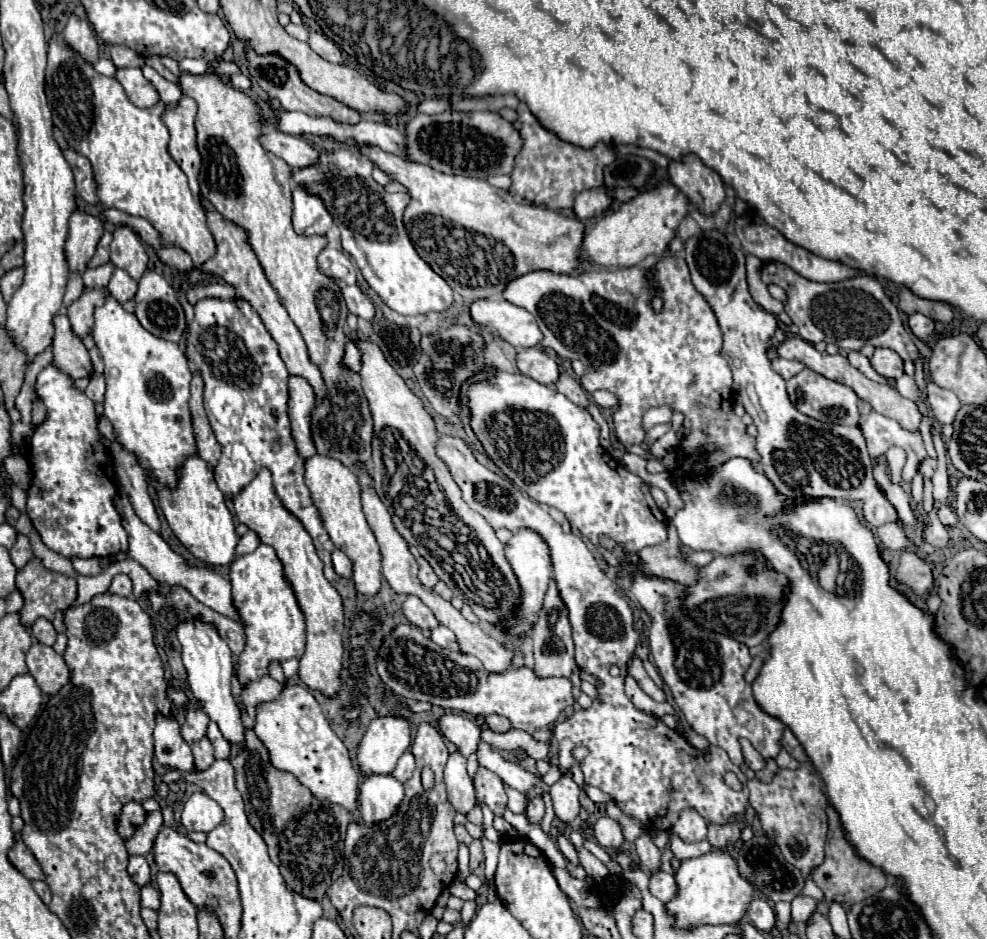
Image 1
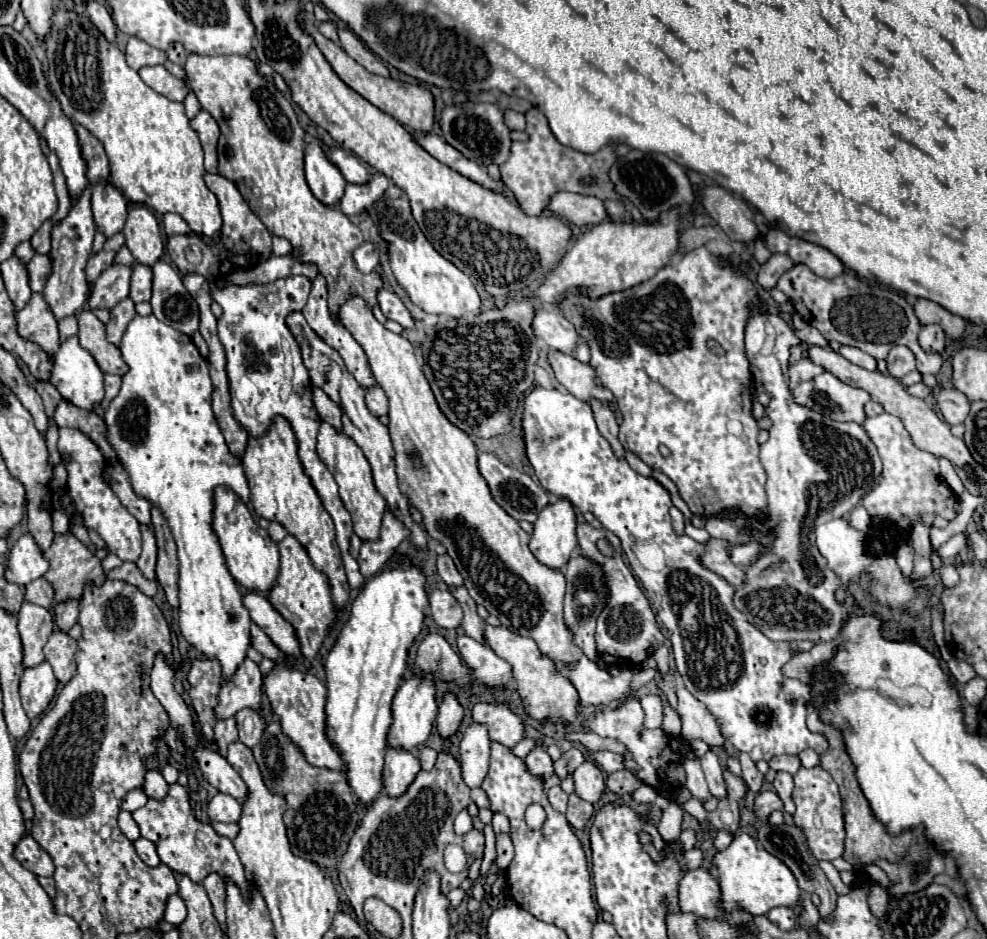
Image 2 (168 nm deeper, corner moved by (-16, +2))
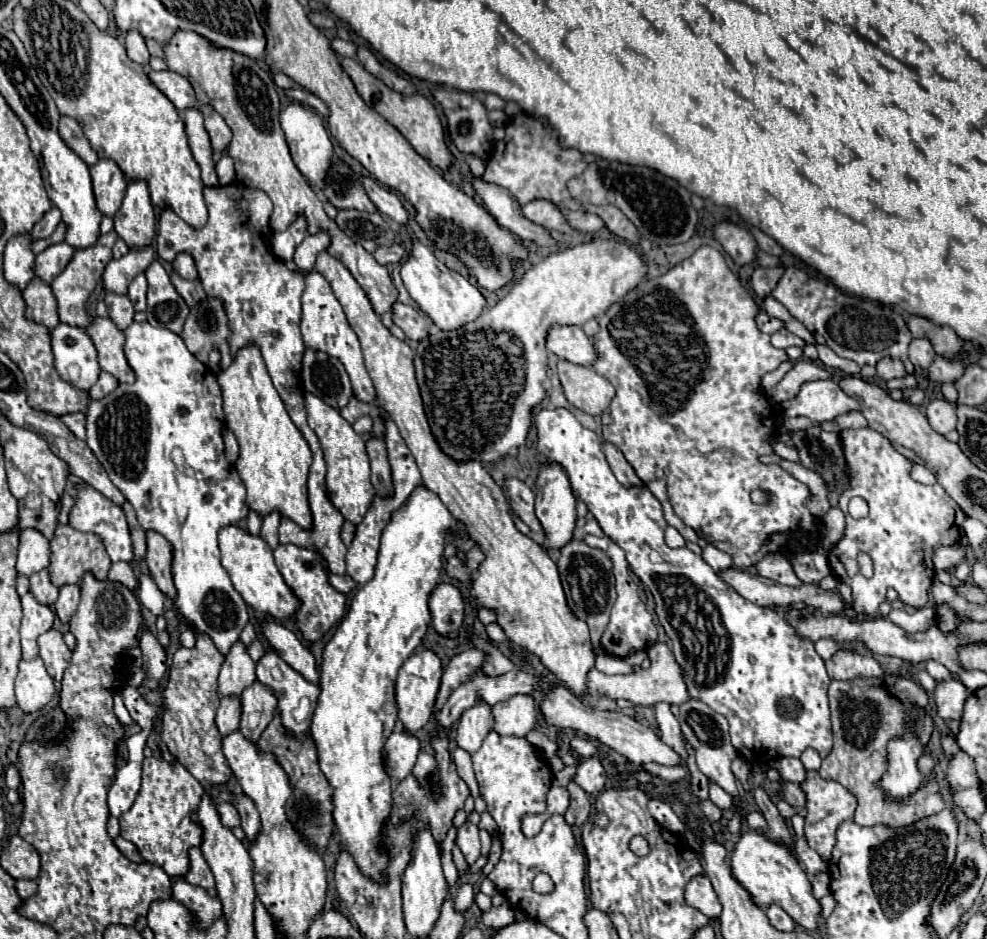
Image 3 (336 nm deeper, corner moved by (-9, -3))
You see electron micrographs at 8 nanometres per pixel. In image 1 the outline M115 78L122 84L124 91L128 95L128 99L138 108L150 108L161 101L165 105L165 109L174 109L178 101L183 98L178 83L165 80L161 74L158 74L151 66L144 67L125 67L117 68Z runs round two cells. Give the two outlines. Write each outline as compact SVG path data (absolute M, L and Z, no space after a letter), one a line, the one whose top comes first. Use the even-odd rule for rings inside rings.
M144 65L144 67L141 67L141 70L145 78L150 81L154 87L156 87L161 102L165 105L165 109L174 109L178 104L178 101L183 98L183 94L178 83L165 80L163 76L158 74L158 72L156 72L154 68L151 68L151 66Z
M141 67L117 68L115 78L138 108L150 108L161 101L156 87L145 78Z

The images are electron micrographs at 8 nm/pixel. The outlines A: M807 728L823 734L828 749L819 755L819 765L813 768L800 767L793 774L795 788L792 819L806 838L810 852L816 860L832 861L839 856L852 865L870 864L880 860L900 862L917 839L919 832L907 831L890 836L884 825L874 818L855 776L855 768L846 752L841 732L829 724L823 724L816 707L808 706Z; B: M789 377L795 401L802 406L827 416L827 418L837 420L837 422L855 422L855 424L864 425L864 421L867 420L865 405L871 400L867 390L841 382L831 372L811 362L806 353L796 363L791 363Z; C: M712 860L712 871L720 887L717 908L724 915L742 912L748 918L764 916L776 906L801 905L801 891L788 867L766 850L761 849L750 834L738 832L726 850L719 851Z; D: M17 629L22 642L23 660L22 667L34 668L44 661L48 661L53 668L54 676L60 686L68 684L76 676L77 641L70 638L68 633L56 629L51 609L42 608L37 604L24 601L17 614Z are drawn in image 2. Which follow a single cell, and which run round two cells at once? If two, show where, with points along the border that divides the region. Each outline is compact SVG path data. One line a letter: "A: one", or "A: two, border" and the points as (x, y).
A: two, border (818, 765), (831, 777), (838, 789), (844, 827), (843, 855)
B: two, border (824, 371), (802, 381), (793, 388)
C: one
D: two, border (55, 627), (42, 649), (45, 660)

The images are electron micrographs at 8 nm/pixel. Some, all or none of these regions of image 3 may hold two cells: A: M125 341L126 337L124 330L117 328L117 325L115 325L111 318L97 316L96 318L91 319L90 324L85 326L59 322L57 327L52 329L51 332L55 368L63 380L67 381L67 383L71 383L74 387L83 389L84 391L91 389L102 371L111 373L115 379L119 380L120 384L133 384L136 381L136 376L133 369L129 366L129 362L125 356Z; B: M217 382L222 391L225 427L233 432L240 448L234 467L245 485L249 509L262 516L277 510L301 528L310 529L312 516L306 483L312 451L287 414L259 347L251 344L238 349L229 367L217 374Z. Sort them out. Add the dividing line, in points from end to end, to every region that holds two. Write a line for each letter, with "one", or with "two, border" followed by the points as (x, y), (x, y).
A: two, border (85, 326), (85, 330), (95, 347), (97, 362), (102, 370)
B: one

